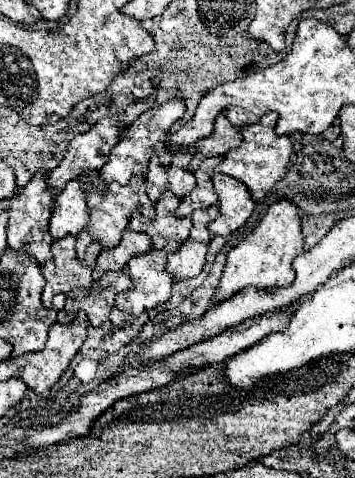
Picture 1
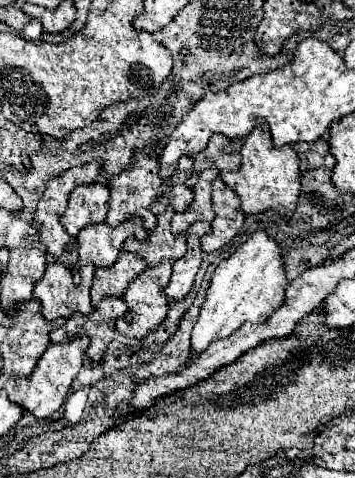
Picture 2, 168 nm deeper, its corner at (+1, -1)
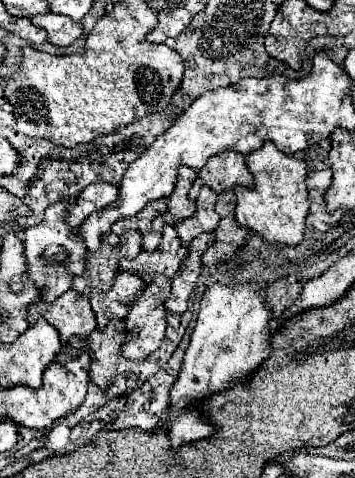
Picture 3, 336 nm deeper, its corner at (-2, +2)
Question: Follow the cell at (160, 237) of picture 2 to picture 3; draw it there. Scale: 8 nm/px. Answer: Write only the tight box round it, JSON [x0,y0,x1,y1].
[120,226,188,282]

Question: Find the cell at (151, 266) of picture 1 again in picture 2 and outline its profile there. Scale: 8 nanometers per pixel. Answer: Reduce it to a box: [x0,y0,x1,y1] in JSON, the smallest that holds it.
[115,263,171,339]

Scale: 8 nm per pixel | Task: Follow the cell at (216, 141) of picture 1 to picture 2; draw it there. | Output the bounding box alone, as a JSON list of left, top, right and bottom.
[195,135,241,173]

